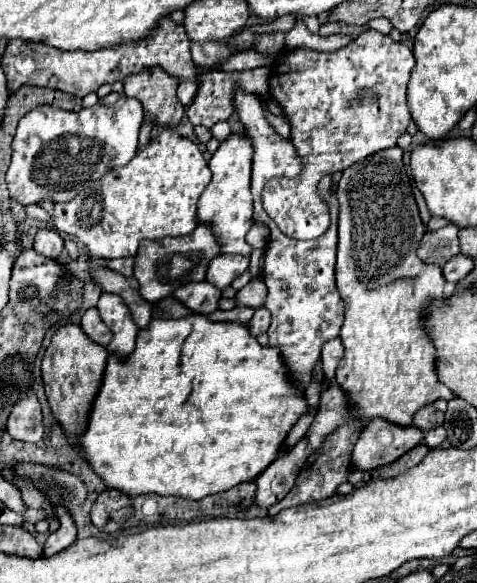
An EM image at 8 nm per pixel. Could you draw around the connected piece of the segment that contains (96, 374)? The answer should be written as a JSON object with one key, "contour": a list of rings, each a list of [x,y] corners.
{"contour":[[[78,323],[62,325],[54,333],[50,347],[42,357],[42,379],[44,379],[46,397],[56,421],[64,427],[70,443],[74,443],[74,439],[78,437],[78,433],[82,433],[86,425],[86,417],[88,417],[86,413],[100,387],[106,357],[108,357],[106,347],[90,341]]]}

